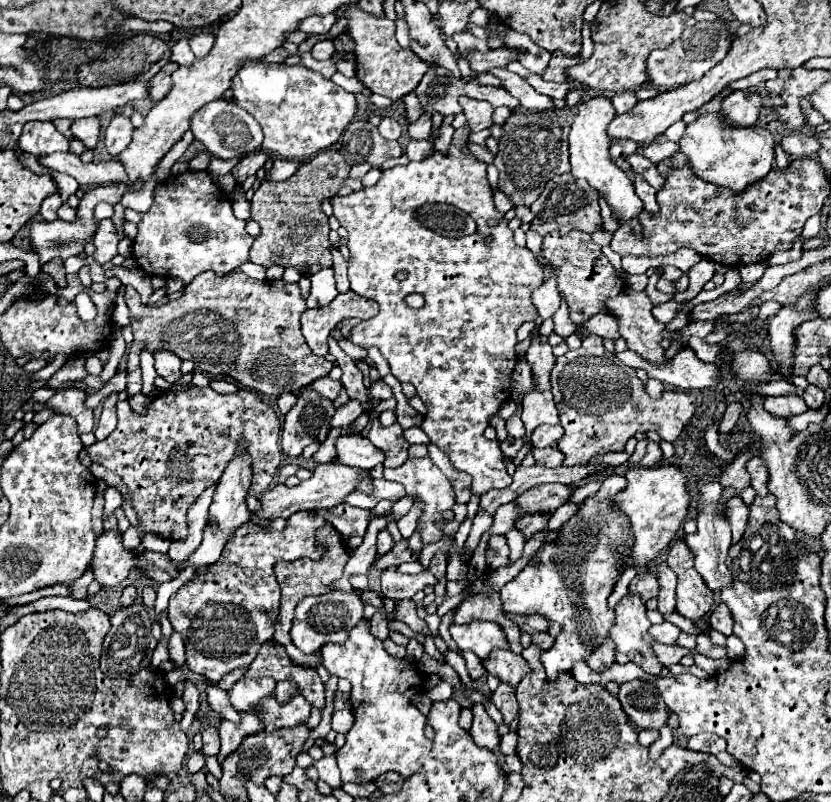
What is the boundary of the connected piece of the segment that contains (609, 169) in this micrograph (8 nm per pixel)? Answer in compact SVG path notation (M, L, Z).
M590 95L586 97L576 111L572 129L570 129L570 163L572 163L572 175L586 179L596 191L602 191L612 207L612 211L622 215L622 223L630 221L636 235L640 235L640 223L636 223L638 213L642 213L642 203L638 195L634 193L630 177L618 169L610 157L610 139L606 135L608 123L616 117L616 111L612 107L612 101L606 95Z

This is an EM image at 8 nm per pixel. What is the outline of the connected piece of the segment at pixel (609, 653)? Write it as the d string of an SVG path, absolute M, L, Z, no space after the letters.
M604 639L604 643L600 647L596 647L596 651L592 651L592 655L586 659L586 663L594 669L594 671L602 671L604 667L614 663L614 643L612 639Z

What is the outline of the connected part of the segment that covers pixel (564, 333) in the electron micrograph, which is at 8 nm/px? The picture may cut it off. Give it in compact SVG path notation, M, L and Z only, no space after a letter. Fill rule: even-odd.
M562 297L562 303L560 303L560 309L554 313L554 333L558 333L562 339L566 339L570 333L576 331L576 323L570 321L570 315L568 315L568 305L564 303L564 297Z

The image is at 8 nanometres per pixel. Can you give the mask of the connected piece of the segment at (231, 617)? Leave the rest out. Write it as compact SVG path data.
M298 511L286 521L282 531L266 531L248 521L226 543L218 563L204 575L192 575L192 579L170 597L166 615L186 643L186 665L190 671L218 683L222 675L252 663L258 649L272 639L280 609L280 587L274 565L300 557L322 559L326 549L316 543L316 529L324 525L324 517L312 511Z

